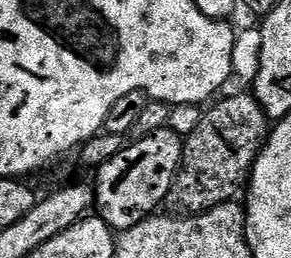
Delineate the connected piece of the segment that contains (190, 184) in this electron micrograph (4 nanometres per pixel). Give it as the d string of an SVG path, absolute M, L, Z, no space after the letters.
M253 94L234 95L219 101L203 114L194 134L185 138L182 166L167 197L167 202L176 206L173 208L181 214L201 215L221 204L233 202L241 191L243 194L244 188L250 182L250 176L254 174L254 162L258 160L272 130L271 120L267 119L264 109Z

